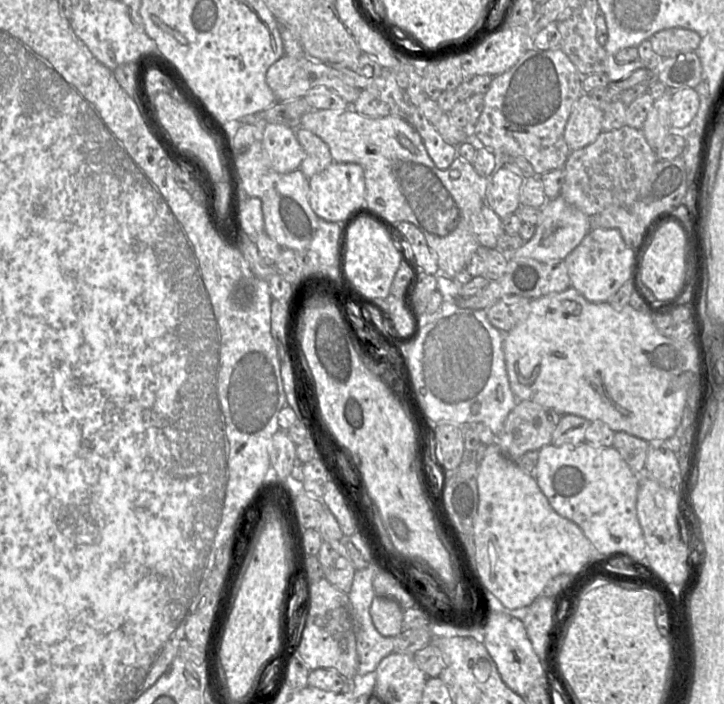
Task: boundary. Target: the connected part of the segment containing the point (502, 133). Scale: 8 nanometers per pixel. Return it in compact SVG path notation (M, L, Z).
M561 49L528 50L512 68L493 78L489 90L483 95L483 111L470 131L493 153L524 158L531 164L534 175L541 176L563 168L572 152L564 140L564 130L575 103L586 94L582 87L585 76L579 73Z

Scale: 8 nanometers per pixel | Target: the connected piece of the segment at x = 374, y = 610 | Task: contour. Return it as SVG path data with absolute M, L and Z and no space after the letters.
M375 597L370 606L370 616L376 630L383 636L393 637L403 631L404 610L394 600Z

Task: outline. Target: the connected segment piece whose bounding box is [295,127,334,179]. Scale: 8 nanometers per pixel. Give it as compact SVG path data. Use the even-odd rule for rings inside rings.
M301 127L295 129L295 134L305 151L305 158L299 169L308 179L334 162L328 145L320 137Z

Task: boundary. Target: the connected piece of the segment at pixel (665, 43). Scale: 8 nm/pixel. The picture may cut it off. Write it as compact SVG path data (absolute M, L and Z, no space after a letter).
M670 28L659 31L649 38L653 50L661 57L695 52L701 38L698 33L684 28Z

